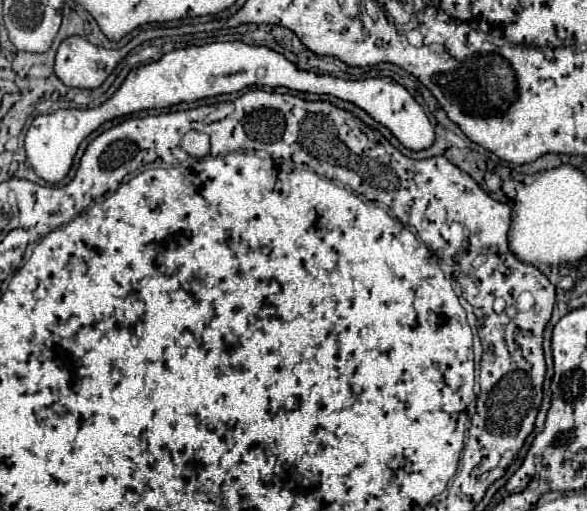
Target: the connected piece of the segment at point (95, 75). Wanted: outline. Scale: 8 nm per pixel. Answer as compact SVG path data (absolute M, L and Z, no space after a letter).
M147 29L147 31L141 31L135 39L131 39L125 47L121 49L103 49L103 47L97 47L97 45L91 45L87 39L83 37L67 37L59 49L57 49L57 57L55 57L55 75L69 87L81 87L81 89L95 89L99 87L105 79L107 79L107 73L111 73L117 63L131 51L135 49L137 45L145 43L145 41L151 41L151 39L157 39L157 37L165 37L165 35L177 35L175 29Z

